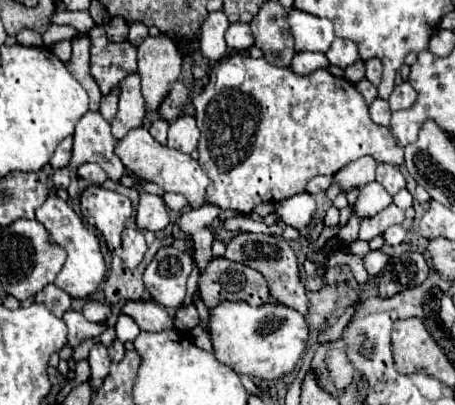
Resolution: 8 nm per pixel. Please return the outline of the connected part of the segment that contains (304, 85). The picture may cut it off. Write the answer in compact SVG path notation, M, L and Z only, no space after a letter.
M237 53L233 57L225 57L221 59L219 65L213 67L211 71L211 79L209 85L193 99L195 105L195 119L197 119L197 127L201 131L199 137L199 165L205 169L207 177L213 181L213 185L207 189L207 201L211 205L217 205L221 209L239 209L243 213L251 213L253 207L257 207L259 203L277 203L281 199L287 199L291 195L297 195L301 191L305 191L307 183L315 177L315 175L335 175L339 169L343 169L345 165L349 165L351 161L365 157L365 155L373 155L377 159L377 163L391 163L391 165L401 165L403 163L403 147L397 145L393 133L389 127L385 125L377 125L371 121L369 117L369 109L365 99L361 97L361 93L355 89L353 83L349 83L347 79L341 77L333 77L327 69L319 69L311 75L295 75L291 69L283 69L283 67L275 67L271 63L267 63L263 57L261 59L253 59L249 53Z

